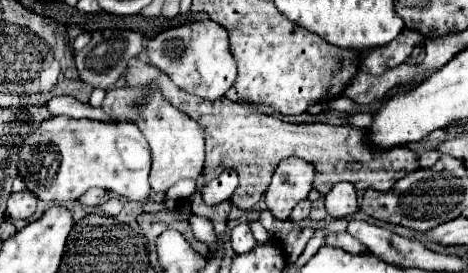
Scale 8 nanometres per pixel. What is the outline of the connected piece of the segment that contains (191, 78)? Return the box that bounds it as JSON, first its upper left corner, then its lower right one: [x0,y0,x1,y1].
[145,19,237,99]

